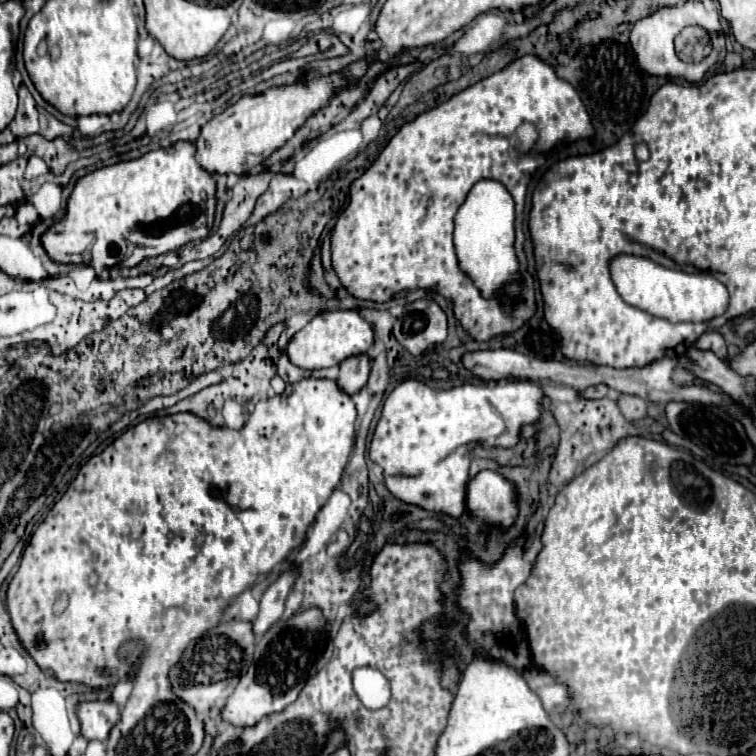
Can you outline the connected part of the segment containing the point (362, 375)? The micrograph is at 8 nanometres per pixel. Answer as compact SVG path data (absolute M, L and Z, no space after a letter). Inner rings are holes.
M351 356L339 366L339 376L335 382L341 392L353 396L367 384L369 370L371 370L371 360L367 356Z

